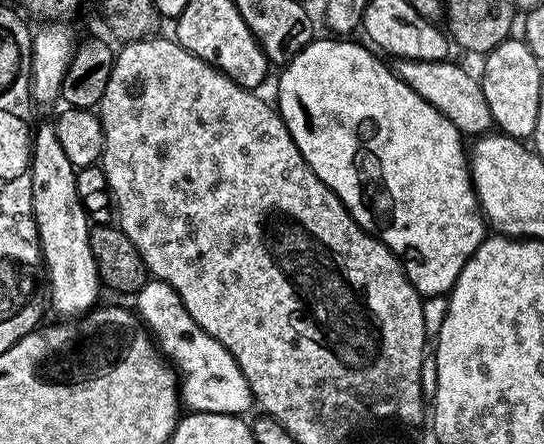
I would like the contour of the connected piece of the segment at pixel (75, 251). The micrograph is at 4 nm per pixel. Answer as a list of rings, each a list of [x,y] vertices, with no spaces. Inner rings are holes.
[[[56,126],[36,128],[35,138],[31,143],[31,185],[33,186],[33,216],[41,242],[41,258],[43,260],[43,271],[47,276],[47,303],[54,307],[61,317],[80,317],[86,311],[94,310],[98,306],[97,294],[103,291],[103,284],[97,275],[95,257],[91,253],[89,244],[89,232],[91,230],[90,216],[85,206],[79,201],[77,192],[77,171],[67,154],[60,145]]]

